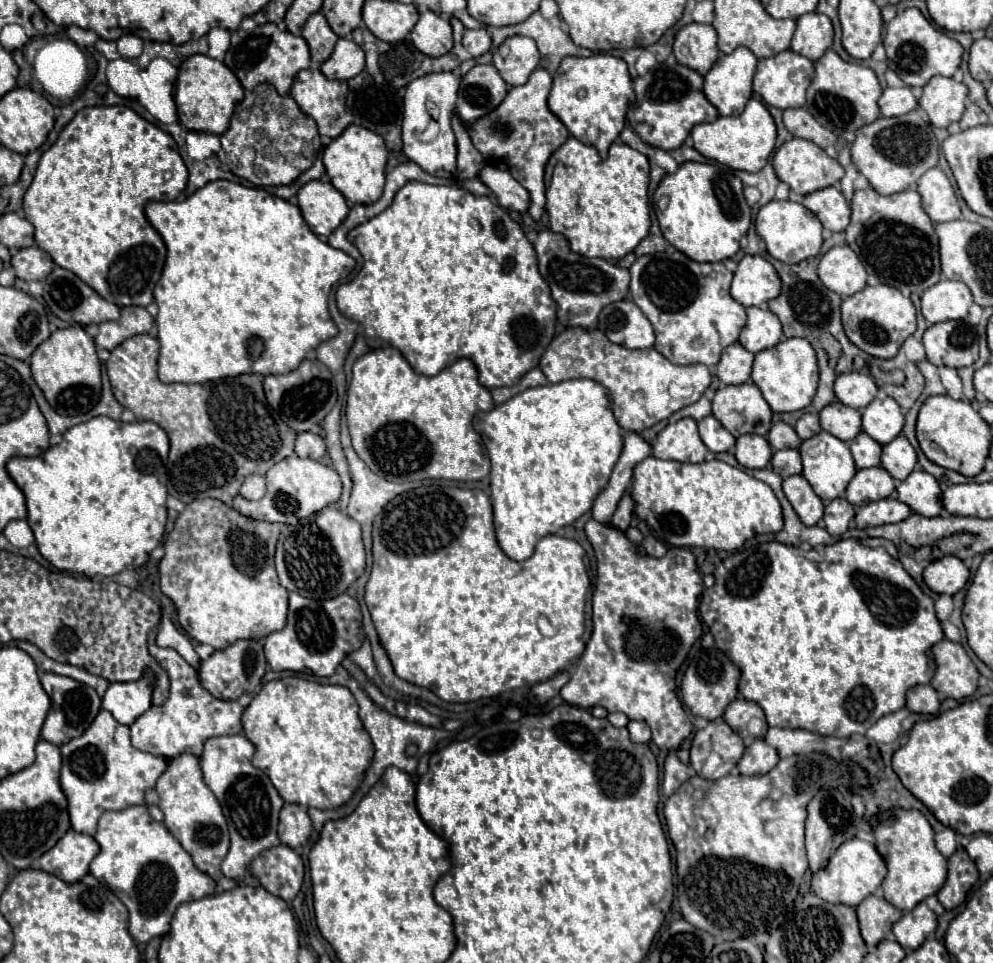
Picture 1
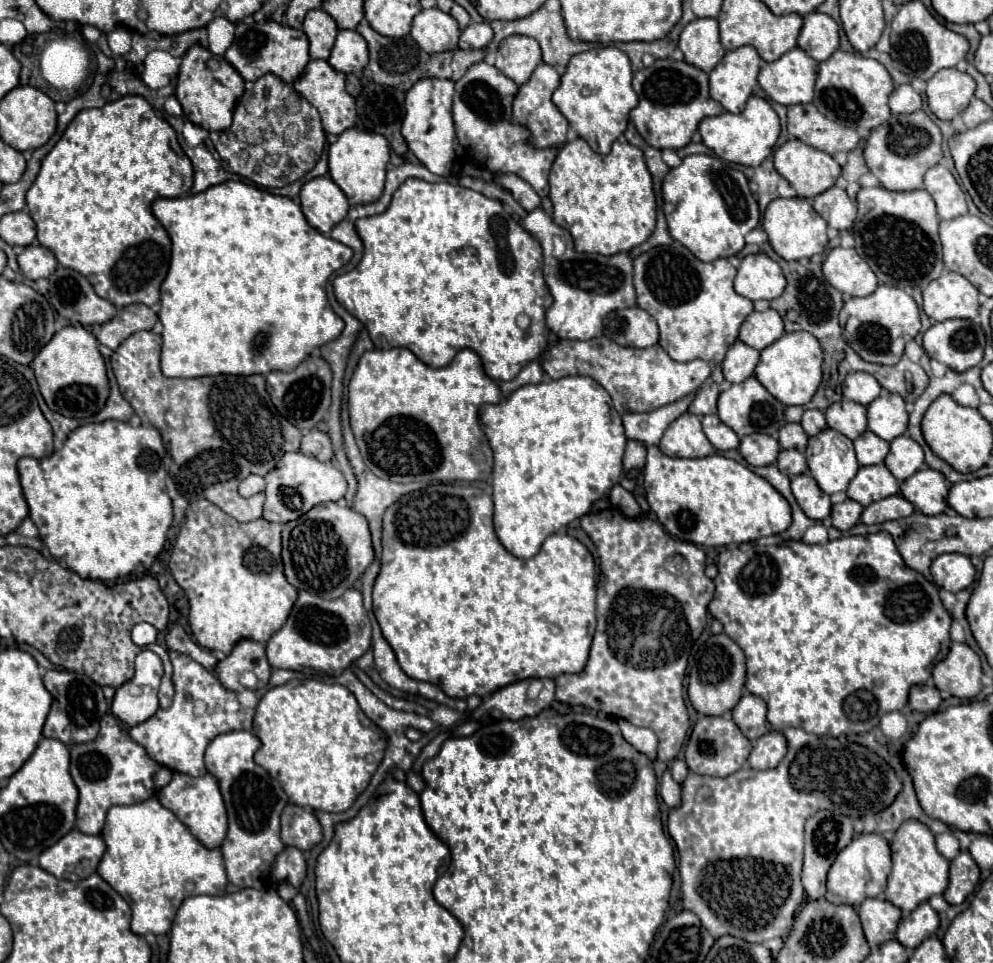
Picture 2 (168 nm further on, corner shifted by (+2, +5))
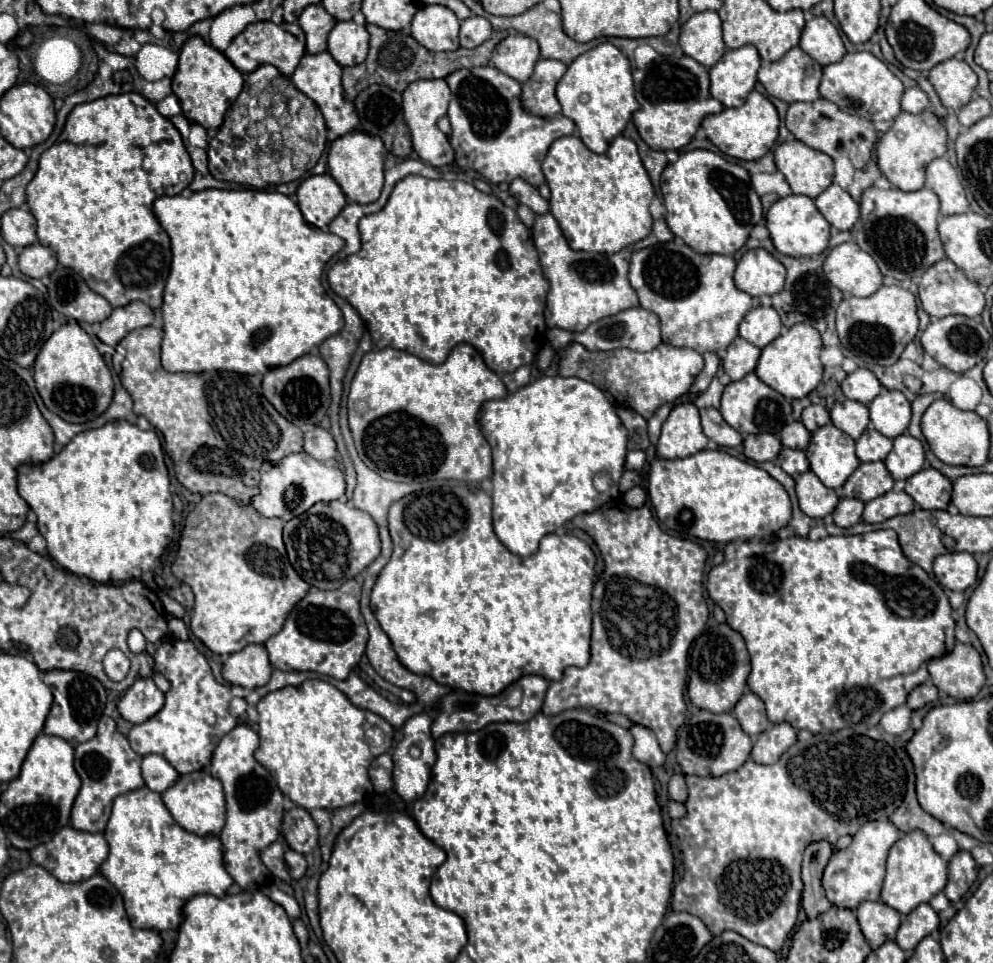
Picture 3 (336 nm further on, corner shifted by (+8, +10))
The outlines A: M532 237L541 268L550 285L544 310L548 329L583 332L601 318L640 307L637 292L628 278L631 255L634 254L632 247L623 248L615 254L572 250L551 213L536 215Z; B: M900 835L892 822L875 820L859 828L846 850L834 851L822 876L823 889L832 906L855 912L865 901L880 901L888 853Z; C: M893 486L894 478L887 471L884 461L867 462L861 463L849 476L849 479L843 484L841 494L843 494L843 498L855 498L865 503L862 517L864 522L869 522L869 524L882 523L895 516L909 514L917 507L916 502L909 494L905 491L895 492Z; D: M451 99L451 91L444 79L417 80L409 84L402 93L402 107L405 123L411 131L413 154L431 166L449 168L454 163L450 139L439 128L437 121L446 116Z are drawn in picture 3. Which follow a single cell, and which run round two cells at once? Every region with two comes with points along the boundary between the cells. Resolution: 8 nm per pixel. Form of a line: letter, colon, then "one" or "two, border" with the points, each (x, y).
A: one
B: one
C: two, border (892, 489), (878, 496), (865, 503)
D: one

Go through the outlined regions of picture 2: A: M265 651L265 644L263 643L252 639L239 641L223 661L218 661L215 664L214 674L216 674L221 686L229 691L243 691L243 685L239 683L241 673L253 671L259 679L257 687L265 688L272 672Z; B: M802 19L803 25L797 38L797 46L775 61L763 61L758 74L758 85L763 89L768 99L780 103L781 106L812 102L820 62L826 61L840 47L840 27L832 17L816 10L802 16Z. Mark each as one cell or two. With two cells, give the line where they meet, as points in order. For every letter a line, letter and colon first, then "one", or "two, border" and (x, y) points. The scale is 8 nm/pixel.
A: one
B: two, border (796, 46), (802, 48), (819, 62)

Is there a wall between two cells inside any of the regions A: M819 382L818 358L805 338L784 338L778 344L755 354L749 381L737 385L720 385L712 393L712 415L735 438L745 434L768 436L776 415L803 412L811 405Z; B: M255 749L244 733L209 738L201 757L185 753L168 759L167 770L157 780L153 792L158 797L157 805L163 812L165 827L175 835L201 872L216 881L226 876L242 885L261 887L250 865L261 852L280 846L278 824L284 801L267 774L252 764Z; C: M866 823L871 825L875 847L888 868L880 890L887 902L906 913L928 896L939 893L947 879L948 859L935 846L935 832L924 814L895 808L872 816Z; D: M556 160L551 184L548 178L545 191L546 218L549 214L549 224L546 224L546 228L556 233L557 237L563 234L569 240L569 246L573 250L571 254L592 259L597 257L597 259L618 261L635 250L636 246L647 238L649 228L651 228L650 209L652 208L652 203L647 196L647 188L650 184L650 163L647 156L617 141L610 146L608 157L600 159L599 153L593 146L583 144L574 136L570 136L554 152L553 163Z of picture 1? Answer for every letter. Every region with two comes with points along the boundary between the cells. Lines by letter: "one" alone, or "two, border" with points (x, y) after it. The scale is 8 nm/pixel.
A: two, border (750, 379), (756, 385), (770, 410), (775, 415)
B: two, border (200, 757), (202, 780), (220, 805), (229, 832), (229, 847), (220, 863), (222, 875)
C: one
D: one

